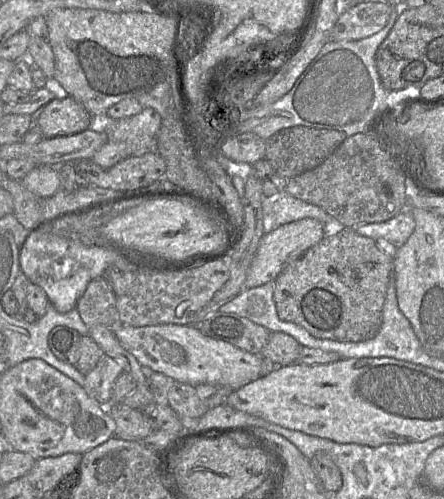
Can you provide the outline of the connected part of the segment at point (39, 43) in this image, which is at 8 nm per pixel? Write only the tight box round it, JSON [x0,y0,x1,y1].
[24,17,56,79]

